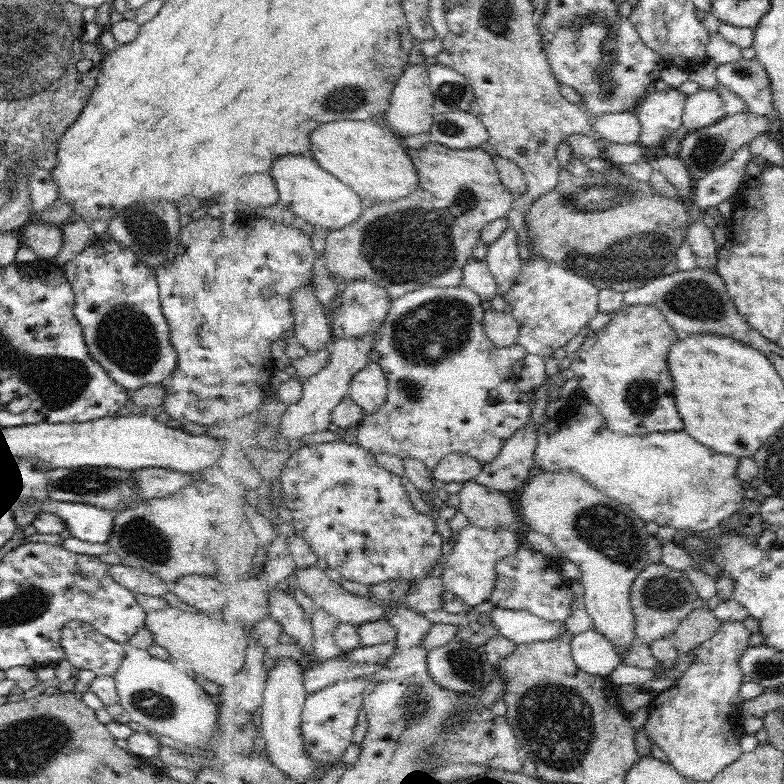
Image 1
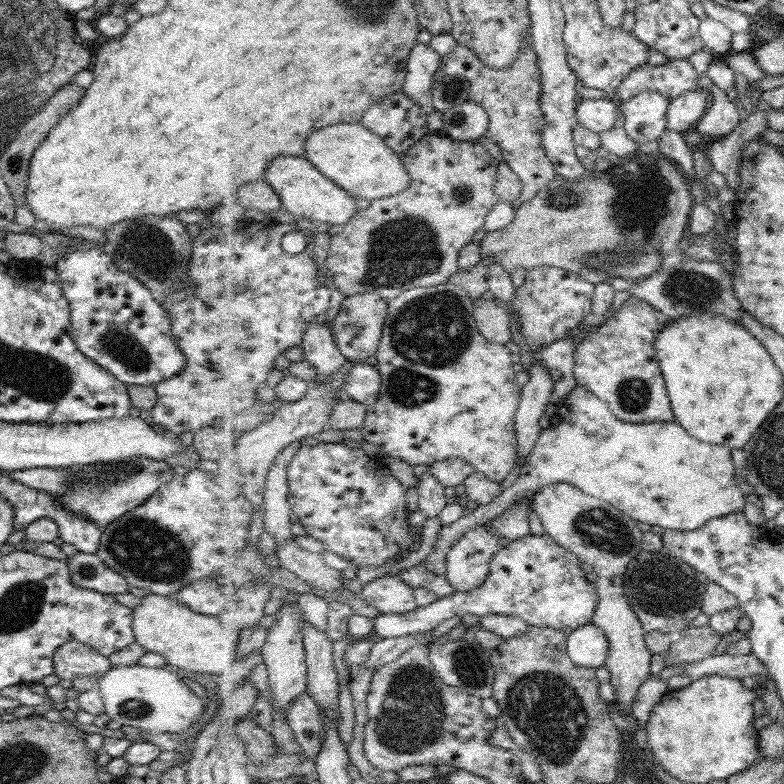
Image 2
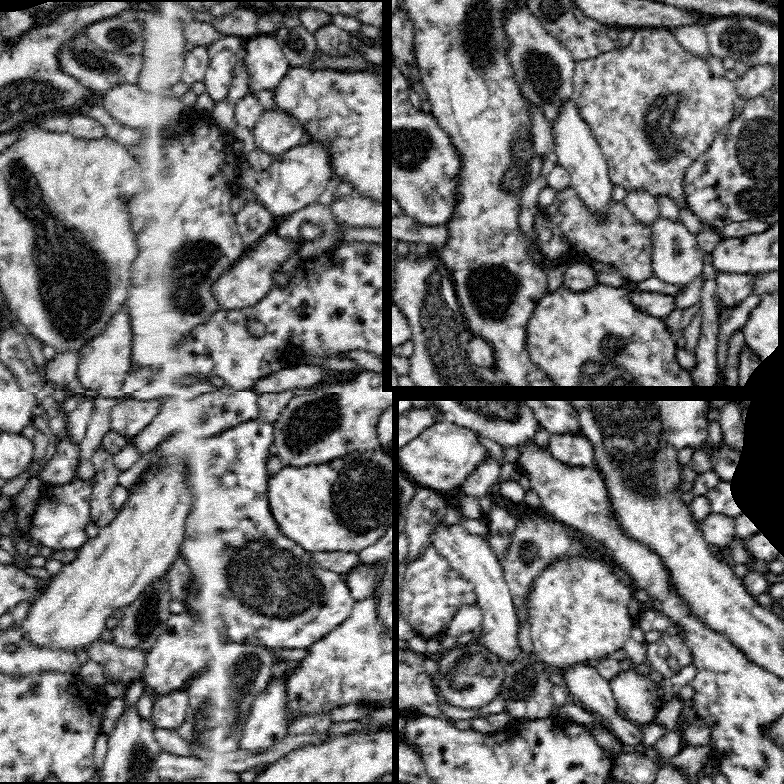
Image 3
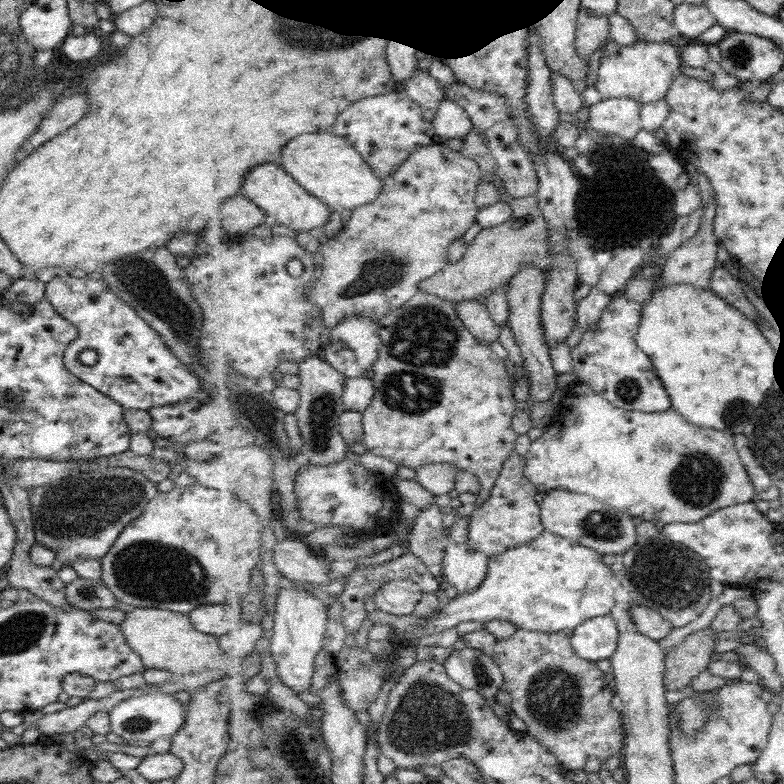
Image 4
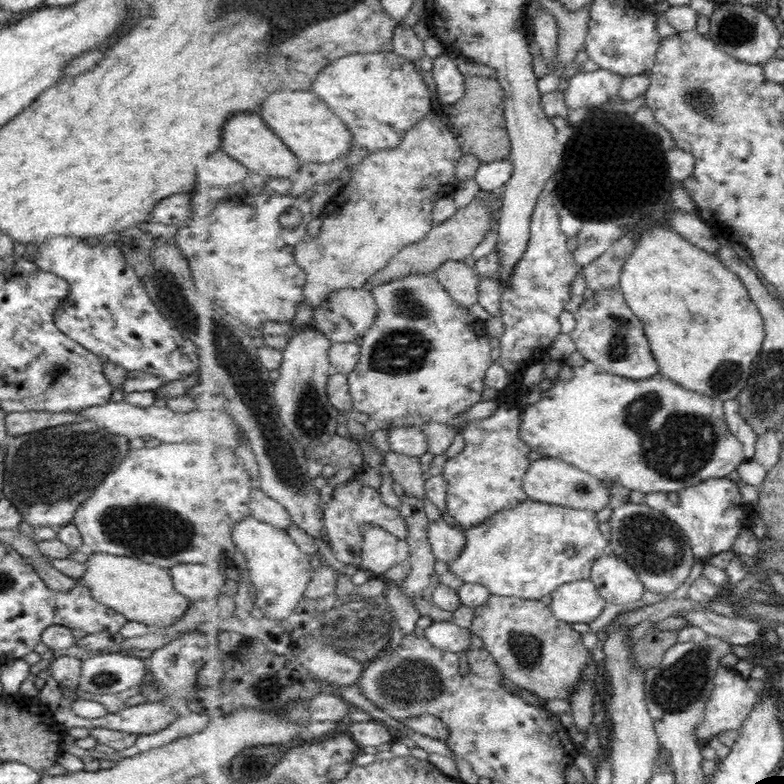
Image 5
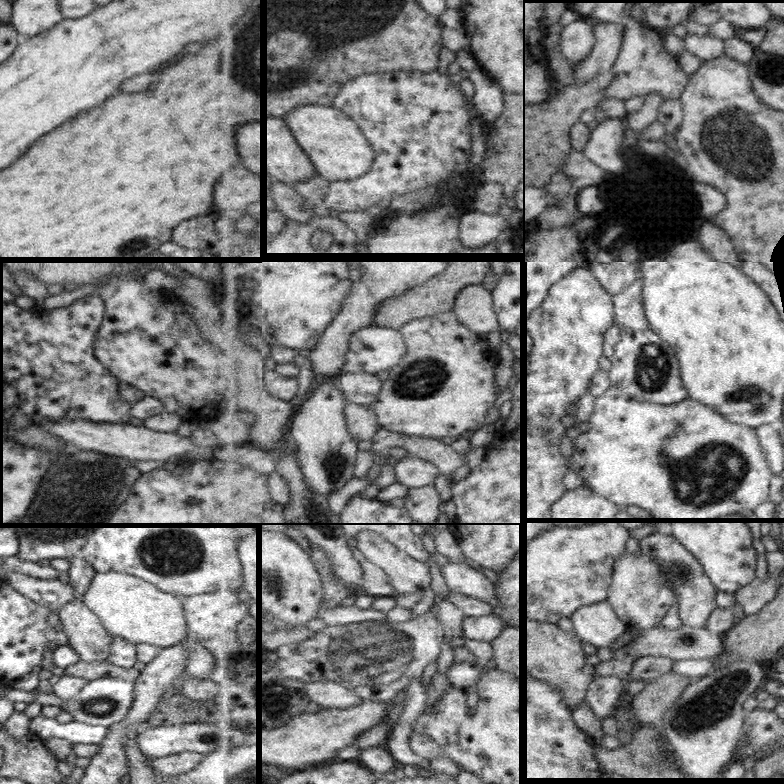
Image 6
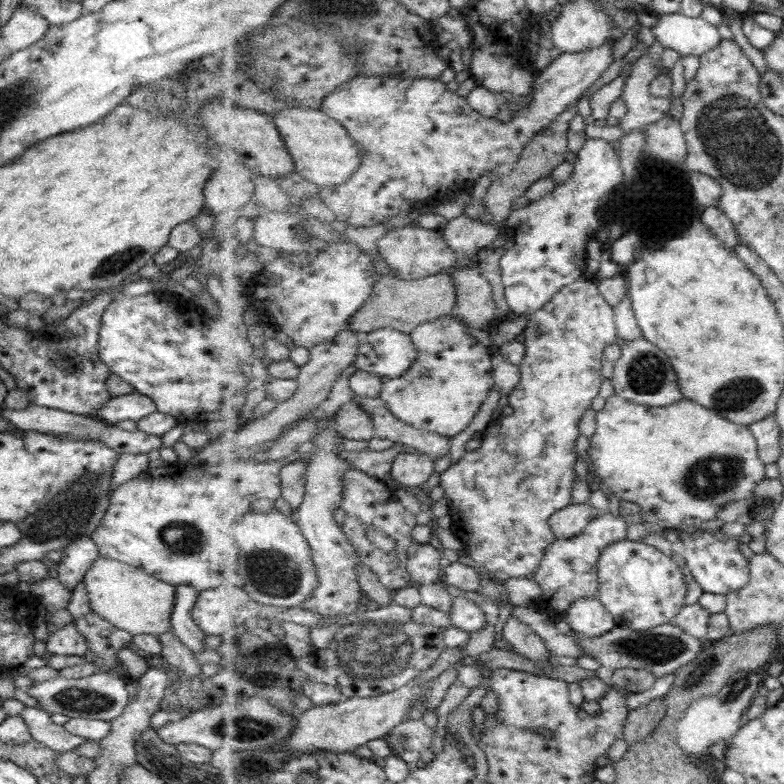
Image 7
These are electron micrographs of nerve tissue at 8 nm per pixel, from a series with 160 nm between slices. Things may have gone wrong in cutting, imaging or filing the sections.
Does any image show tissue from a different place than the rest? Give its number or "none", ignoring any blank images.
3

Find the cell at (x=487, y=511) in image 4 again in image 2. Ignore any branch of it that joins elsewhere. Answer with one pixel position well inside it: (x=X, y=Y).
(x=514, y=524)

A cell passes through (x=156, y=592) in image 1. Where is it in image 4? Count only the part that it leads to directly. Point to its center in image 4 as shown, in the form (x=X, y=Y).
(x=82, y=594)

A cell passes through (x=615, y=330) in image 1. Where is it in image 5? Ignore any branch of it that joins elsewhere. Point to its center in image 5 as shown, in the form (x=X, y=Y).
(x=609, y=334)

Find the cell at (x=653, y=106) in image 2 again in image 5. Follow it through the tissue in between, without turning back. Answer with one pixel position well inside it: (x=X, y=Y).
(x=585, y=90)

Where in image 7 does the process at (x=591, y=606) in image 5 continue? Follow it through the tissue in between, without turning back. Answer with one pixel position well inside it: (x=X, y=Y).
(x=589, y=617)

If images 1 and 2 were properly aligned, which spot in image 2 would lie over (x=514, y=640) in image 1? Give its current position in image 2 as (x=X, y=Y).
(x=512, y=639)

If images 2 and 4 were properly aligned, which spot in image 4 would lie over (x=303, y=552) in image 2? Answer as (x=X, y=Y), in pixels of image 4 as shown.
(x=305, y=564)

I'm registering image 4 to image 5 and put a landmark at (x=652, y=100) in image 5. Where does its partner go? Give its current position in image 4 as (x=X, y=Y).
(x=662, y=130)

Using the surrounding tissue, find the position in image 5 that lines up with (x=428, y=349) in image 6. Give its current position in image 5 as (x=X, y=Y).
(x=407, y=318)

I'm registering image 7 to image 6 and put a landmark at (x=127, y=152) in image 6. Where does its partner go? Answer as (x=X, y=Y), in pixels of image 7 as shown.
(x=129, y=156)

